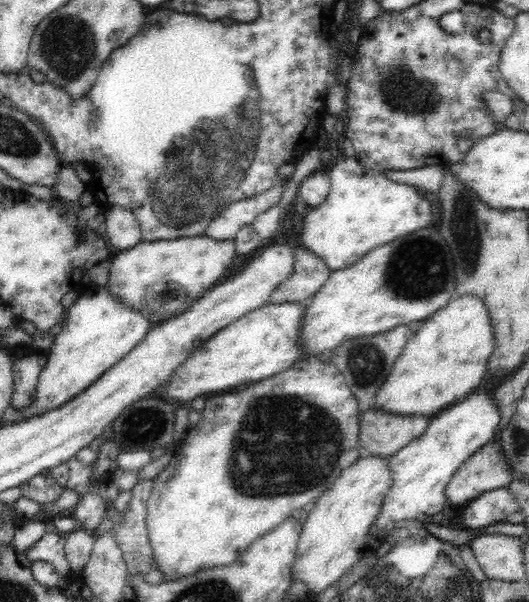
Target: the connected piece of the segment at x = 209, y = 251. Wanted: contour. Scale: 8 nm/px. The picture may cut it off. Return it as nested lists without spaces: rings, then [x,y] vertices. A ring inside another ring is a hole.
[[[208,235],[168,240],[142,240],[132,248],[113,252],[107,263],[108,282],[104,287],[124,305],[134,307],[150,322],[166,321],[182,314],[208,288],[214,286],[237,256],[234,240],[217,241]]]

